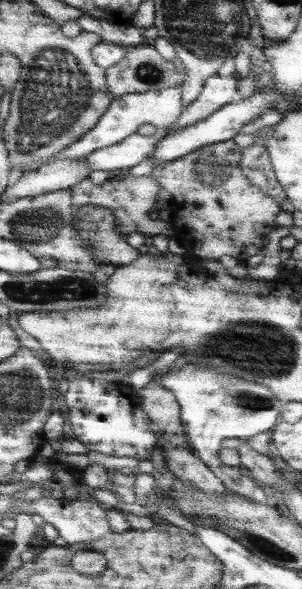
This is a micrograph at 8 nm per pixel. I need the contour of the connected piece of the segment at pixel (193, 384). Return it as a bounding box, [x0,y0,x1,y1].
[151,364,283,504]

